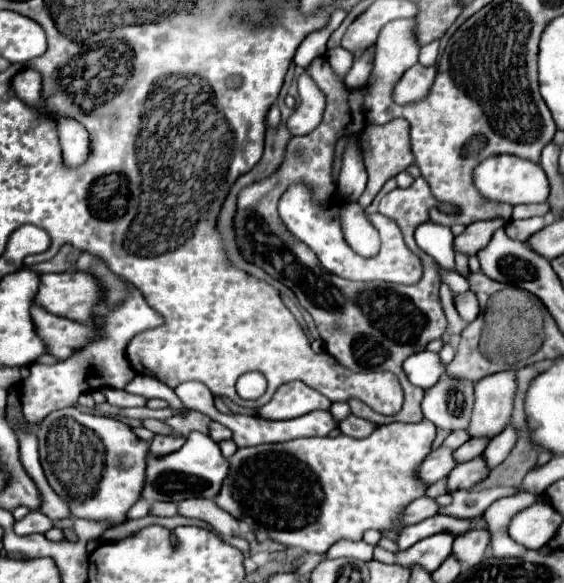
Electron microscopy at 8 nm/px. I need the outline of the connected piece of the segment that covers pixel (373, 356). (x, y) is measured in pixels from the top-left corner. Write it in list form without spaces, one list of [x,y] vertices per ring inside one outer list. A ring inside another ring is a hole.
[[[325,56],[315,58],[305,72],[315,80],[315,84],[323,90],[327,98],[325,114],[321,124],[305,136],[293,136],[285,146],[285,158],[281,166],[267,176],[265,180],[253,182],[245,186],[237,196],[237,212],[235,212],[235,236],[241,256],[263,268],[271,278],[283,282],[287,288],[291,288],[301,302],[301,306],[313,316],[317,330],[325,342],[327,352],[345,368],[353,372],[369,372],[369,370],[389,370],[399,376],[399,382],[405,390],[405,404],[399,414],[395,416],[383,416],[365,406],[359,400],[351,400],[349,406],[355,416],[379,422],[379,424],[391,424],[391,422],[421,422],[421,400],[423,392],[421,388],[413,386],[405,372],[403,372],[403,360],[407,356],[423,352],[425,346],[431,340],[439,340],[447,330],[447,318],[439,300],[439,264],[425,254],[413,240],[413,232],[419,224],[429,220],[429,208],[438,207],[447,213],[457,213],[458,209],[449,204],[443,204],[433,198],[429,184],[421,178],[417,178],[409,188],[395,188],[387,196],[383,196],[379,204],[379,212],[387,218],[395,220],[397,226],[403,232],[405,244],[413,246],[411,250],[423,260],[423,278],[413,286],[397,286],[389,282],[351,282],[345,278],[339,278],[323,268],[317,266],[317,256],[313,250],[309,250],[303,242],[299,242],[281,222],[277,214],[277,202],[281,198],[281,192],[289,184],[295,184],[299,180],[309,182],[315,192],[317,200],[323,202],[335,192],[331,166],[333,166],[333,154],[335,154],[335,142],[341,136],[347,134],[359,134],[363,130],[363,102],[367,96],[367,88],[349,88],[331,68],[329,60]]]

